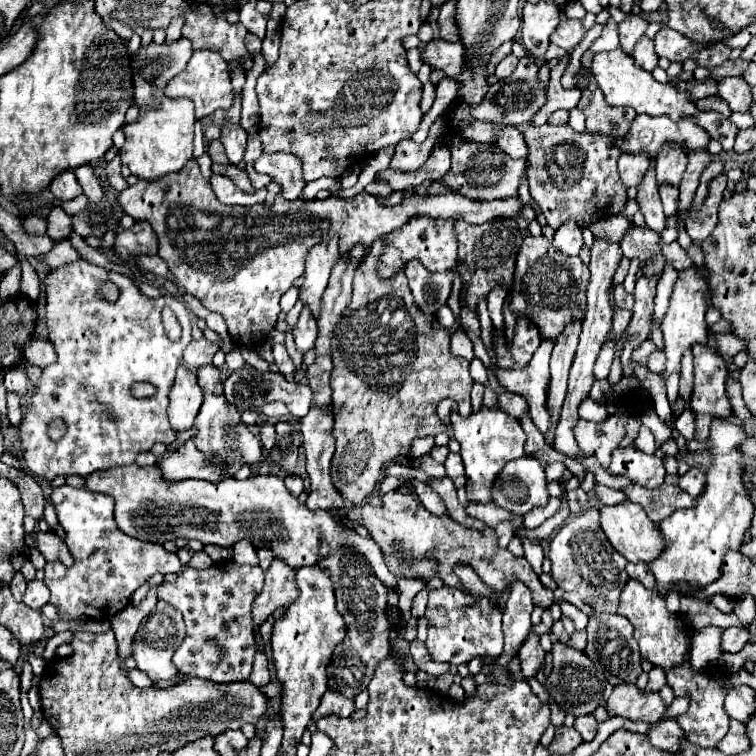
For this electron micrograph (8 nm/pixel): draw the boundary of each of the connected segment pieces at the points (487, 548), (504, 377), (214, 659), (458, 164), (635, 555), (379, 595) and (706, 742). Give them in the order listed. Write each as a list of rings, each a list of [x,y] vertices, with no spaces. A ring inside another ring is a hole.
[[[399,492],[373,496],[371,500],[367,500],[367,504],[349,508],[347,518],[351,518],[351,522],[365,526],[369,530],[371,538],[381,546],[389,568],[399,576],[407,574],[407,576],[421,576],[429,580],[433,576],[433,562],[437,560],[439,576],[443,578],[445,586],[459,588],[461,582],[453,574],[453,564],[463,562],[463,564],[469,564],[481,576],[481,580],[497,592],[501,592],[513,580],[523,580],[531,588],[533,602],[537,606],[549,608],[553,604],[553,592],[541,586],[537,574],[533,572],[533,568],[529,566],[525,558],[517,558],[507,548],[501,548],[497,544],[497,534],[493,528],[485,528],[485,532],[479,532],[479,530],[471,530],[449,520],[447,514],[437,518],[423,508],[419,498],[401,496]],[[425,552],[435,552],[435,558],[425,560]]]
[[[543,340],[531,362],[517,370],[497,370],[497,380],[509,392],[521,394],[529,404],[529,416],[537,424],[541,432],[549,426],[549,412],[545,406],[547,388],[549,388],[549,356],[553,350],[553,342]]]
[[[223,562],[209,570],[185,566],[175,582],[157,586],[157,600],[179,610],[187,626],[187,636],[173,654],[179,672],[213,682],[239,682],[249,678],[255,656],[251,604],[261,584],[261,566],[235,566],[235,562]]]
[[[451,136],[449,150],[453,154],[453,162],[449,174],[441,182],[473,200],[497,200],[497,198],[503,200],[517,196],[519,184],[527,176],[525,158],[507,158],[507,154],[503,154],[503,150],[499,150],[493,144],[477,144],[477,142],[467,142],[467,138]]]
[[[623,502],[617,506],[601,506],[601,528],[605,532],[605,536],[609,538],[611,546],[623,554],[629,562],[653,562],[663,550],[665,550],[665,538],[659,530],[659,526],[655,522],[649,520],[649,516],[645,514],[645,510],[639,504],[633,502]]]
[[[337,550],[329,558],[321,558],[319,566],[331,572],[337,596],[337,610],[343,614],[347,624],[347,636],[335,648],[333,658],[327,666],[329,690],[339,690],[345,698],[353,698],[369,686],[377,662],[387,658],[389,654],[389,636],[387,636],[389,622],[385,618],[387,588],[375,578],[365,558],[351,550]]]
[[[687,660],[681,666],[665,670],[665,672],[667,672],[667,684],[675,690],[675,696],[683,696],[683,694],[691,696],[689,710],[685,714],[677,716],[679,726],[683,728],[683,732],[687,734],[687,738],[693,744],[703,746],[703,748],[715,748],[721,742],[723,734],[727,734],[727,730],[729,730],[729,716],[723,708],[723,698],[729,688],[721,686],[721,682],[727,674],[723,672],[723,668],[717,668],[717,666],[713,670],[709,668],[705,672],[693,672]]]

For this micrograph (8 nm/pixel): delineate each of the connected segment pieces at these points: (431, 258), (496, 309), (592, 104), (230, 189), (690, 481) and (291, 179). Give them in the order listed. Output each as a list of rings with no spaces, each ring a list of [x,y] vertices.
[[[413,218],[399,230],[385,236],[387,248],[383,252],[381,264],[379,264],[379,276],[389,278],[395,270],[407,264],[411,258],[419,258],[427,270],[431,272],[445,272],[453,266],[457,266],[457,238],[453,234],[455,220],[435,220],[435,218]]]
[[[495,286],[491,290],[491,294],[487,296],[487,304],[489,304],[489,314],[493,320],[493,330],[495,334],[501,334],[503,330],[503,302],[507,298],[507,290],[503,286]]]
[[[593,80],[583,90],[583,96],[581,96],[577,108],[587,118],[587,130],[601,132],[607,136],[617,136],[617,138],[627,134],[627,130],[633,122],[633,116],[635,116],[631,108],[609,106],[603,98],[603,92],[599,92],[599,88],[595,86]]]
[[[213,174],[211,176],[211,188],[215,192],[215,196],[223,202],[223,204],[239,204],[239,206],[251,206],[255,202],[263,202],[267,188],[264,187],[257,190],[255,194],[245,194],[243,190],[239,190],[227,176],[223,174]]]
[[[691,468],[687,474],[681,474],[679,476],[679,482],[677,482],[677,486],[683,492],[691,494],[693,498],[697,498],[701,494],[703,484],[705,484],[705,476],[703,476],[703,472],[699,468]]]
[[[275,152],[275,154],[261,154],[255,160],[255,170],[261,174],[269,174],[275,182],[281,184],[281,194],[287,200],[295,200],[305,182],[301,178],[301,162],[293,154]]]

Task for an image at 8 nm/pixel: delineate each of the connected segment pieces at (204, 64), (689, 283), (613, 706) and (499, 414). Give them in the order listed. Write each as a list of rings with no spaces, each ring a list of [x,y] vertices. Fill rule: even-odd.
[[[197,50],[193,52],[187,68],[179,72],[175,78],[171,78],[165,86],[165,96],[167,98],[191,98],[195,102],[195,116],[197,120],[213,114],[217,108],[229,110],[233,104],[233,92],[231,92],[231,76],[227,62],[219,58],[219,54],[211,50]]]
[[[695,268],[679,272],[679,278],[677,278],[673,294],[671,294],[669,310],[661,322],[661,330],[663,330],[663,338],[665,338],[665,356],[667,356],[665,370],[659,374],[663,380],[667,376],[671,376],[673,372],[681,370],[683,352],[691,350],[693,344],[705,344],[707,342],[709,326],[705,322],[705,310],[709,304],[705,300],[705,290],[707,290],[707,278],[703,278]]]
[[[635,684],[615,686],[615,690],[607,702],[607,708],[609,708],[611,716],[643,720],[643,722],[651,722],[651,724],[659,722],[667,710],[659,692],[639,690]]]
[[[487,408],[471,412],[469,416],[461,416],[459,412],[451,412],[451,426],[453,438],[461,444],[461,458],[465,464],[465,478],[467,478],[467,498],[473,502],[489,502],[491,500],[491,484],[505,466],[505,462],[521,458],[525,432],[521,422],[511,414],[503,412],[501,408]]]

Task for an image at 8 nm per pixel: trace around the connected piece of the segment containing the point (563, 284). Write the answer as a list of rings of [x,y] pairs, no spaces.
[[[543,234],[541,236],[525,236],[525,242],[523,242],[519,254],[517,254],[515,286],[513,286],[513,292],[511,292],[509,308],[515,314],[515,318],[525,316],[531,322],[535,322],[535,326],[541,332],[541,338],[557,340],[567,324],[571,324],[573,320],[583,320],[585,310],[581,310],[579,306],[583,306],[583,302],[585,302],[587,282],[589,282],[589,268],[581,262],[579,256],[565,256],[563,252],[555,250],[551,240],[547,240]]]

